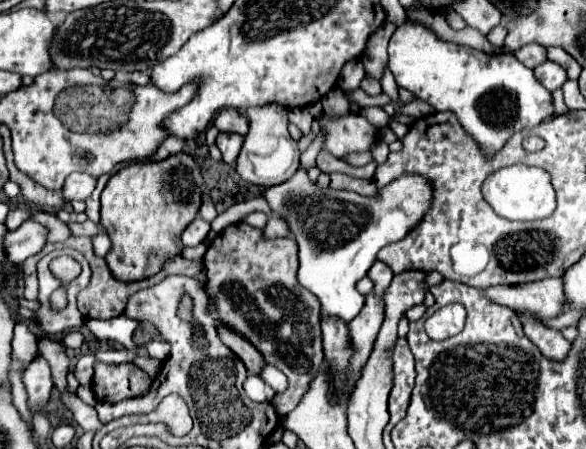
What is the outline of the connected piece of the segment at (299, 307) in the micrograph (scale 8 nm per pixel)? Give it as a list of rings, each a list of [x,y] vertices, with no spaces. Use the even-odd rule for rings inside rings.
[[[235,223],[209,243],[203,265],[207,269],[205,289],[217,305],[221,325],[229,325],[229,329],[237,329],[241,337],[249,339],[249,343],[265,357],[269,365],[279,367],[287,375],[293,395],[299,395],[301,399],[305,389],[309,389],[313,375],[317,375],[323,367],[323,347],[319,327],[321,309],[317,309],[317,297],[313,297],[313,293],[309,293],[309,289],[303,285],[297,285],[297,241],[293,241],[293,237],[269,239],[263,237],[261,229],[255,229],[247,223]]]

